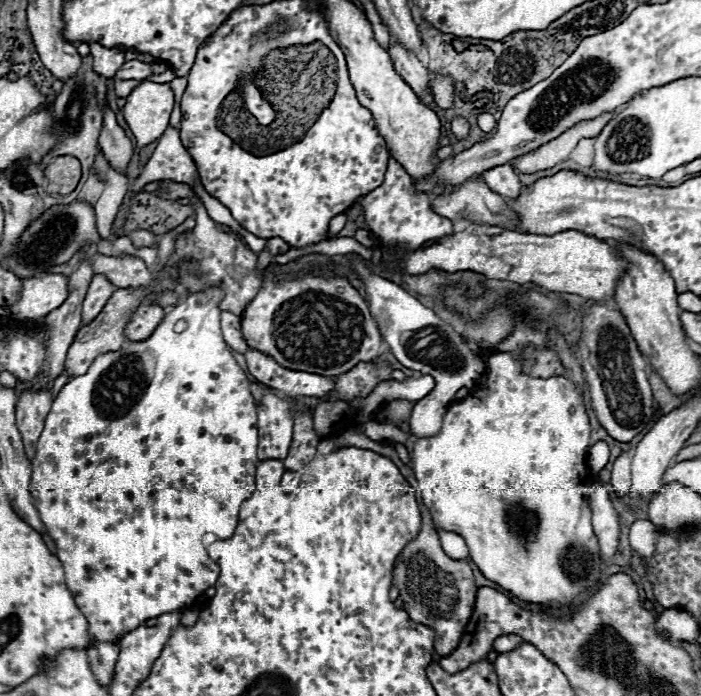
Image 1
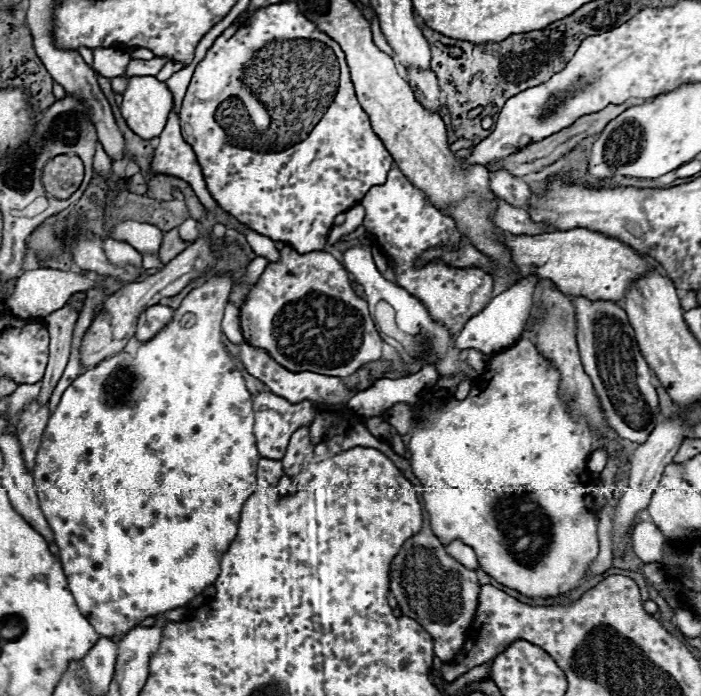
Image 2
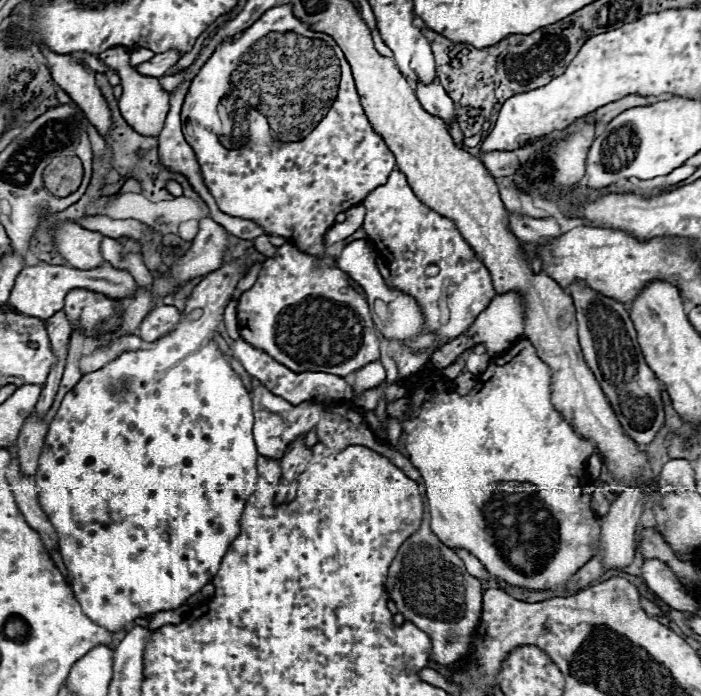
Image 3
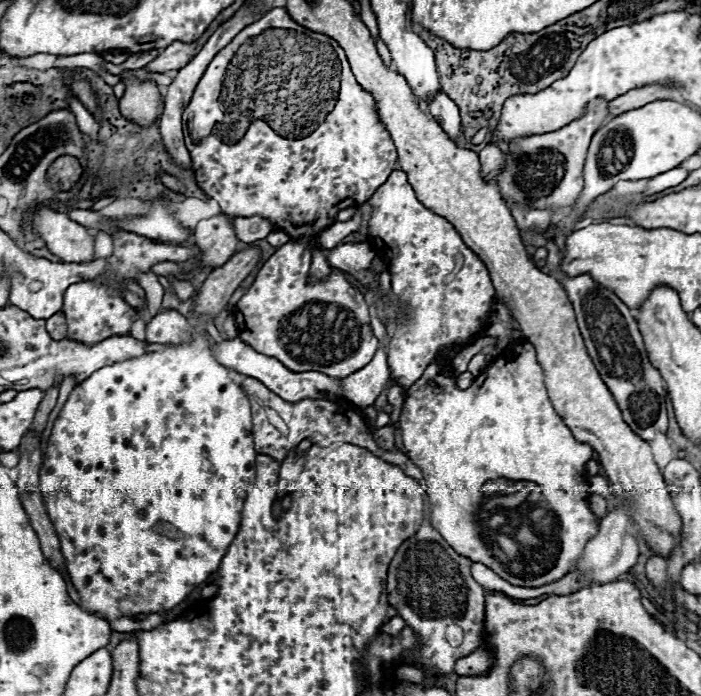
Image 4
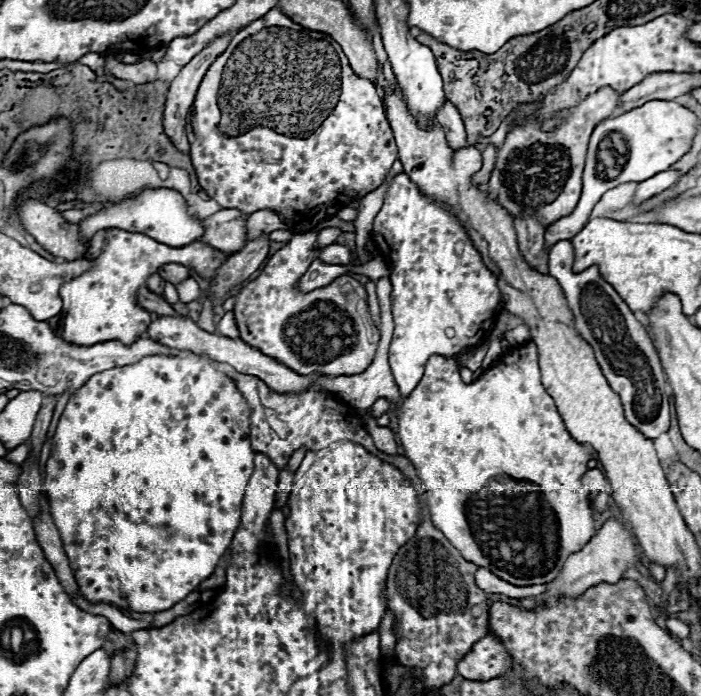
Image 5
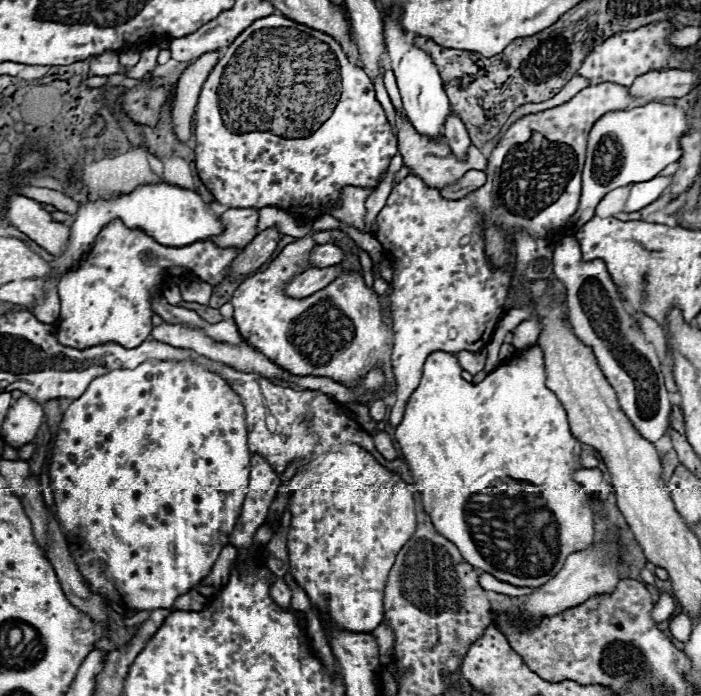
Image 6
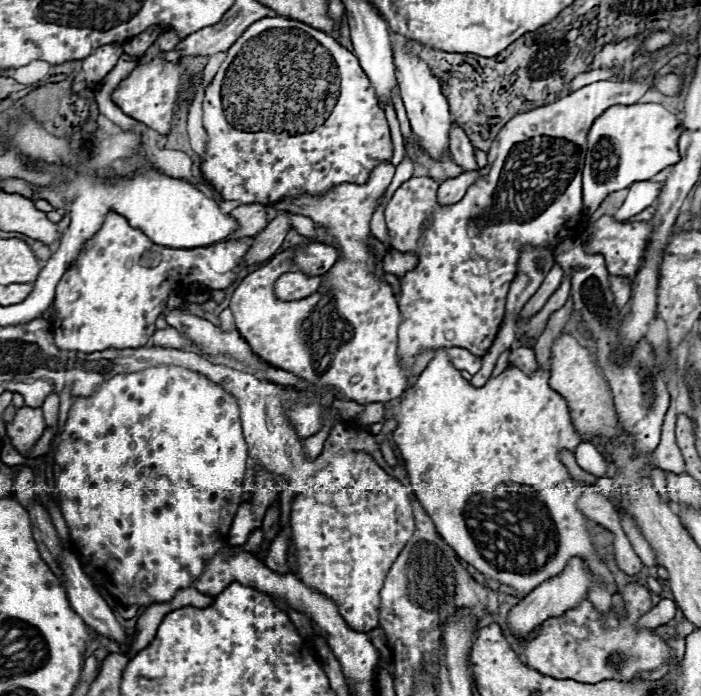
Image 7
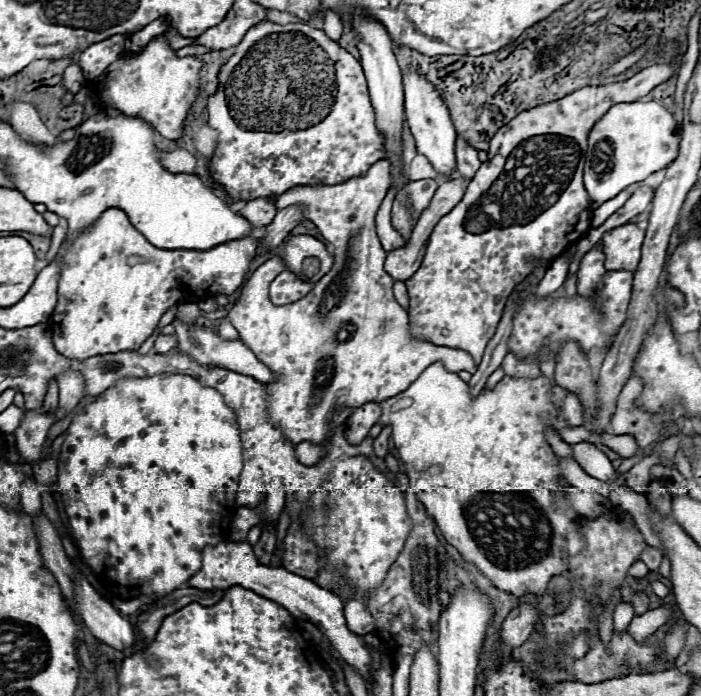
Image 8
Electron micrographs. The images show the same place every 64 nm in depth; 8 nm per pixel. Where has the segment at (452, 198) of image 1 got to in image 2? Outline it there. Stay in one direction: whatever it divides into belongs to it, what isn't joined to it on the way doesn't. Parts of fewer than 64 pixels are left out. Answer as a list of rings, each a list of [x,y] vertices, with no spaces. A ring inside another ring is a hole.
[[[496,198],[496,212],[492,214],[492,222],[502,232],[510,232],[510,234],[537,235],[548,232],[544,224],[532,222],[524,208],[510,206],[502,198]]]

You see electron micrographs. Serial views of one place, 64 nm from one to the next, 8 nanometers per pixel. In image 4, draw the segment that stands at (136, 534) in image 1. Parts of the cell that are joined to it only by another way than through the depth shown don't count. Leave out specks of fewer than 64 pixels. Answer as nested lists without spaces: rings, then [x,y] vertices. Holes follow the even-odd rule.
[[[248,248],[248,250],[234,254],[224,266],[212,270],[208,274],[208,278],[204,280],[204,284],[194,294],[196,322],[190,320],[192,338],[188,342],[164,344],[156,352],[146,352],[142,356],[128,358],[128,360],[104,366],[102,370],[96,370],[92,376],[82,380],[70,392],[66,404],[62,406],[62,410],[54,422],[54,428],[52,428],[52,434],[50,434],[48,446],[46,446],[44,464],[40,468],[40,482],[38,482],[40,496],[44,498],[48,516],[54,522],[54,528],[58,532],[62,556],[66,558],[66,570],[70,574],[74,588],[80,594],[82,608],[90,614],[104,618],[106,622],[112,622],[122,616],[132,618],[136,614],[172,610],[174,606],[184,602],[184,598],[194,590],[194,586],[206,582],[210,578],[210,574],[214,574],[218,570],[222,556],[226,554],[230,542],[238,534],[244,498],[246,498],[250,486],[254,486],[254,482],[256,482],[256,468],[254,468],[256,450],[254,450],[254,442],[252,442],[252,412],[250,412],[250,400],[246,398],[240,384],[236,384],[228,376],[228,368],[222,366],[214,358],[210,344],[208,344],[208,332],[204,328],[204,322],[206,322],[206,318],[216,320],[218,314],[222,310],[226,310],[226,304],[228,304],[232,292],[252,272],[252,268],[258,264],[258,260],[260,260],[260,248]]]

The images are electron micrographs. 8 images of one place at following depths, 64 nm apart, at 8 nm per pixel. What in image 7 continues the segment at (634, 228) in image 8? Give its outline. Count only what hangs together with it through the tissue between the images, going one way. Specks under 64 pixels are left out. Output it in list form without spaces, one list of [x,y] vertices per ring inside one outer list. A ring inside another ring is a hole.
[[[602,216],[592,224],[586,224],[584,232],[580,234],[584,248],[588,254],[602,254],[606,258],[606,266],[610,274],[622,274],[628,280],[634,280],[642,260],[646,246],[650,244],[654,228],[648,222],[616,222],[612,216]]]

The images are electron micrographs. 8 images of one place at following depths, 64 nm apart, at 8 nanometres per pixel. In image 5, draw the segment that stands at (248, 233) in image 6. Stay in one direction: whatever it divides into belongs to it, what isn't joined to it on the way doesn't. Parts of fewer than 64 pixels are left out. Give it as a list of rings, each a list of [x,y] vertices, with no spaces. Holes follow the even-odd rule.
[[[220,210],[220,212],[204,218],[202,220],[204,234],[202,234],[200,242],[208,244],[210,248],[214,248],[226,256],[238,252],[246,244],[246,238],[244,238],[246,218],[248,218],[248,214],[244,214],[240,210]]]

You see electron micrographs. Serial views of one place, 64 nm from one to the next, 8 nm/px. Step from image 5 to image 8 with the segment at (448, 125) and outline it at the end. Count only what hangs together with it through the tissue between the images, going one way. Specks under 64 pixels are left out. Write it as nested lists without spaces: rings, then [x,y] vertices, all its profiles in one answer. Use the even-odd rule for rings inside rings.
[[[456,136],[456,170],[460,176],[472,178],[476,174],[476,170],[480,168],[480,160],[478,160],[478,150],[474,150],[462,136]]]

